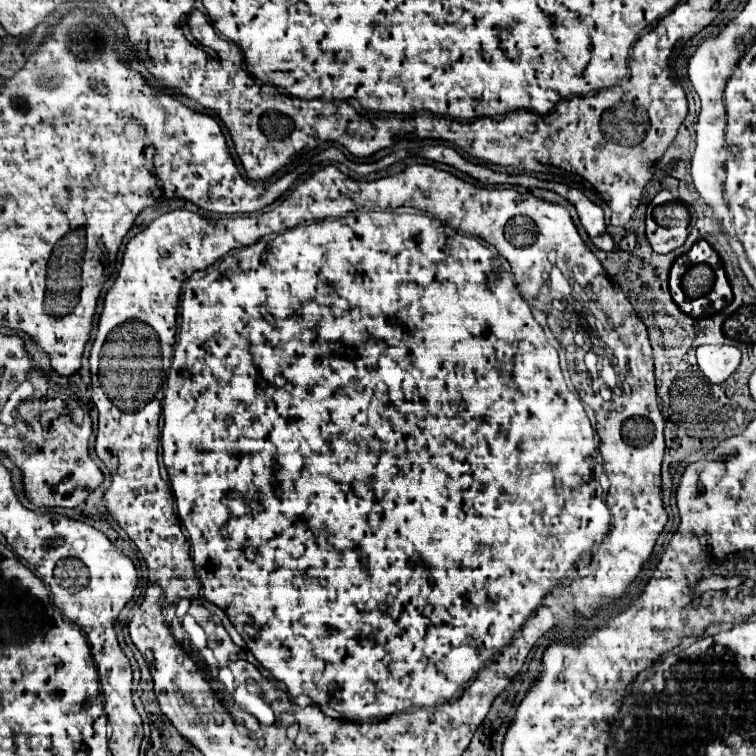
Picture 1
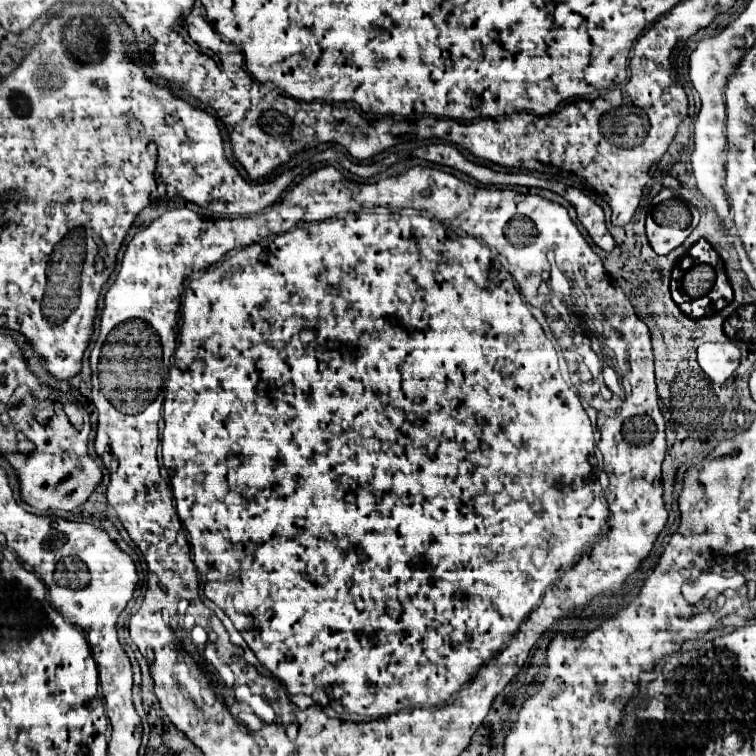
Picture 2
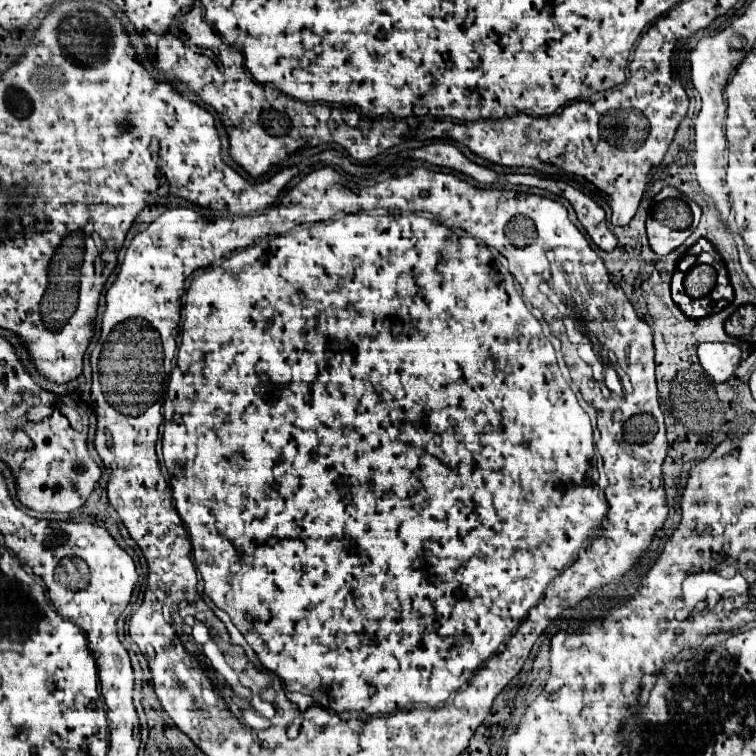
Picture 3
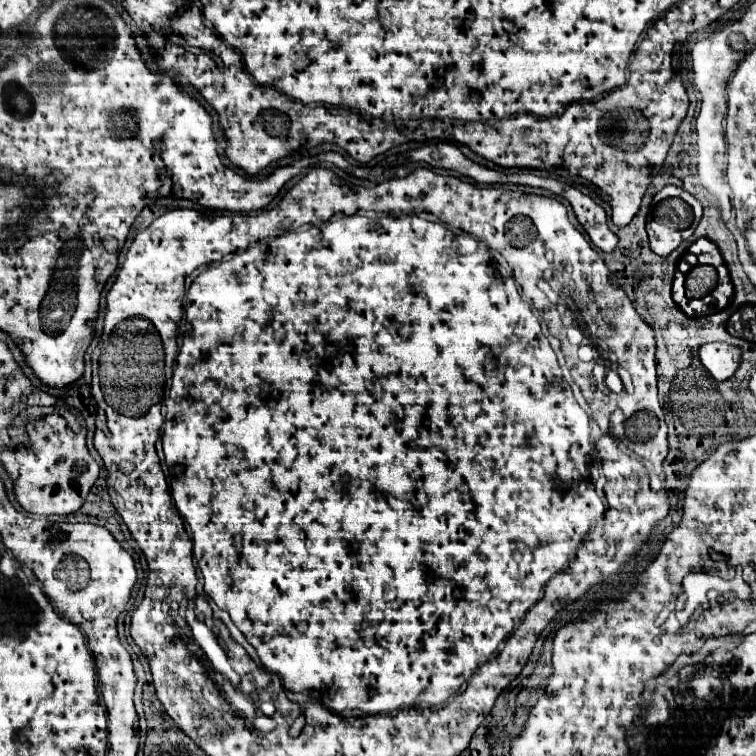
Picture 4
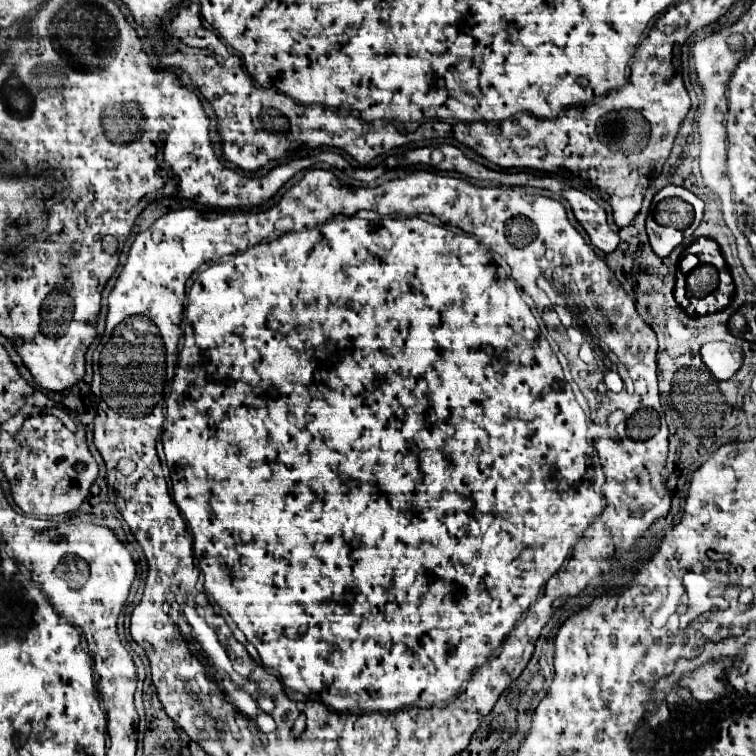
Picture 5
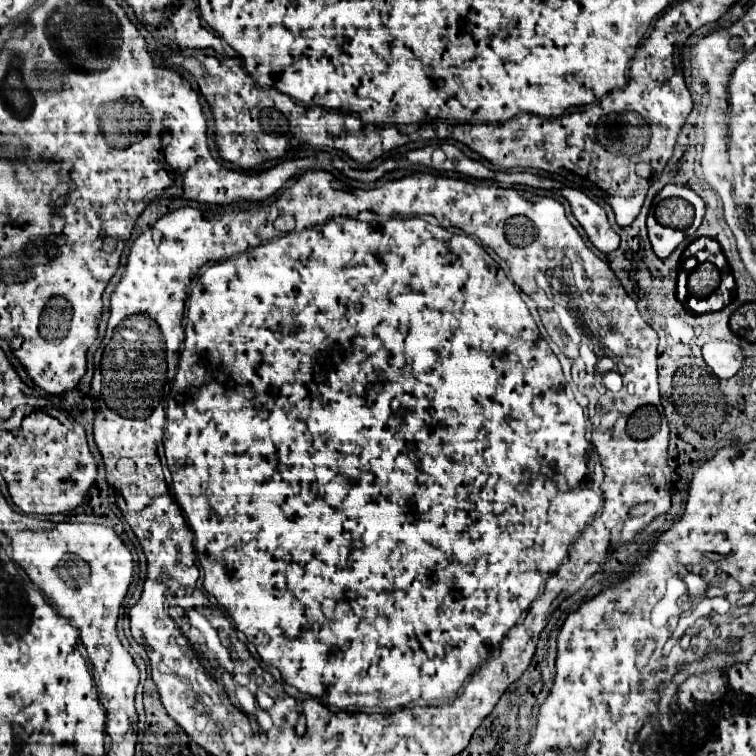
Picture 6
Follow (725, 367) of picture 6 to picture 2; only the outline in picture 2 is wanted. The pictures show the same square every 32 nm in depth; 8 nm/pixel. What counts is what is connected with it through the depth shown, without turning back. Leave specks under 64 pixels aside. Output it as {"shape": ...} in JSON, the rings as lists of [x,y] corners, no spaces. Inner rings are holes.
{"shape":[[[702,344],[698,346],[698,364],[712,382],[722,384],[740,364],[740,348],[734,344]]]}

